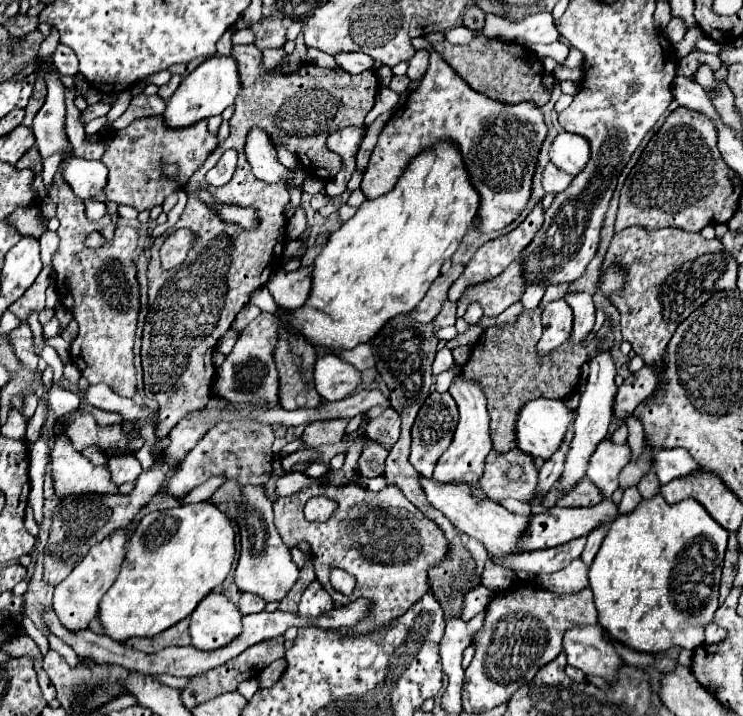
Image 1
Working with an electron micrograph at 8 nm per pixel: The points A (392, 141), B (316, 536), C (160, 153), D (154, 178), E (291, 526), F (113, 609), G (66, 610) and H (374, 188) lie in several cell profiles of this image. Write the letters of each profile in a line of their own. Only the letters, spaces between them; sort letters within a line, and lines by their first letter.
A H
B E
C D
F
G

